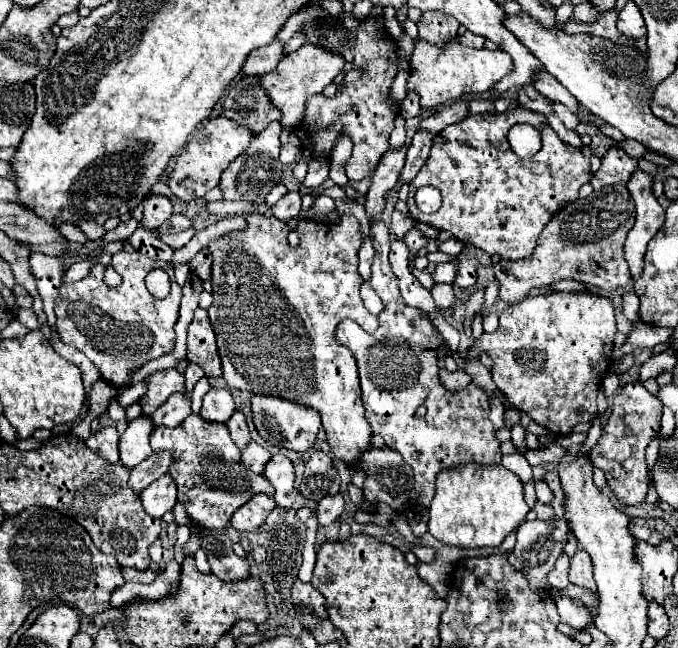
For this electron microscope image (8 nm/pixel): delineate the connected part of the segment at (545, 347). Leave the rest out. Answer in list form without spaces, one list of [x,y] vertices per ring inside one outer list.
[[[552,293],[526,297],[522,303],[506,307],[500,315],[500,327],[494,333],[484,333],[474,339],[466,359],[474,361],[480,353],[486,353],[492,361],[492,379],[498,389],[508,395],[508,401],[524,411],[532,421],[546,427],[556,435],[566,435],[580,421],[578,411],[596,415],[594,399],[598,395],[602,377],[608,373],[614,359],[614,307],[596,293]]]

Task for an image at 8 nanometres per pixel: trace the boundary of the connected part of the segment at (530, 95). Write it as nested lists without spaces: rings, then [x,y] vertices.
[[[524,87],[520,93],[518,93],[518,103],[526,109],[532,109],[532,111],[540,111],[544,115],[552,115],[554,109],[554,101],[550,101],[548,97],[544,97],[542,93],[538,93],[534,87]]]

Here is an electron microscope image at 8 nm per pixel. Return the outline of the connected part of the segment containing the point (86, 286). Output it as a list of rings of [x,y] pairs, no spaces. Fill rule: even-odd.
[[[120,251],[112,255],[110,267],[114,267],[114,271],[122,277],[122,283],[116,287],[108,287],[104,283],[106,265],[102,263],[92,265],[84,279],[76,283],[62,283],[60,299],[54,309],[56,329],[66,345],[76,347],[94,363],[94,367],[102,373],[102,379],[116,387],[126,387],[130,383],[128,373],[132,369],[150,359],[168,355],[174,349],[174,325],[178,319],[182,291],[174,279],[174,267],[170,263],[152,261],[138,251]],[[152,269],[164,269],[172,279],[172,291],[166,299],[154,299],[144,285],[144,277]]]

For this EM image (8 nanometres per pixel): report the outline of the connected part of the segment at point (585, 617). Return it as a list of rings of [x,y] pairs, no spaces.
[[[556,597],[554,601],[556,601],[562,623],[566,623],[574,629],[584,629],[590,623],[590,615],[588,615],[586,607],[582,605],[582,601],[570,599],[570,597]]]

